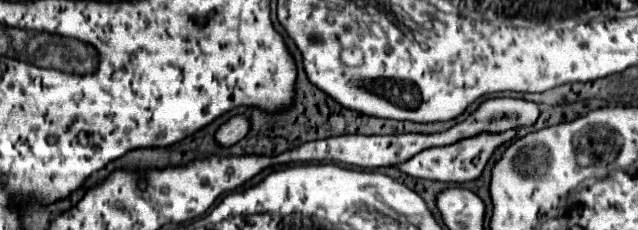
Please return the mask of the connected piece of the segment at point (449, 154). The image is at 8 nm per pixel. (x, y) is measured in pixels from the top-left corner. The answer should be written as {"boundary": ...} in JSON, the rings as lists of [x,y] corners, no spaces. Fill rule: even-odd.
{"boundary":[[[506,130],[506,132],[482,132],[476,134],[472,138],[464,138],[458,140],[456,144],[448,144],[448,146],[436,146],[436,148],[426,148],[424,152],[418,152],[416,156],[412,156],[410,160],[396,164],[396,168],[408,176],[414,178],[428,178],[428,180],[440,180],[440,182],[468,182],[468,180],[476,180],[488,158],[492,156],[492,152],[500,146],[506,144],[510,140],[516,138],[516,130]]]}

